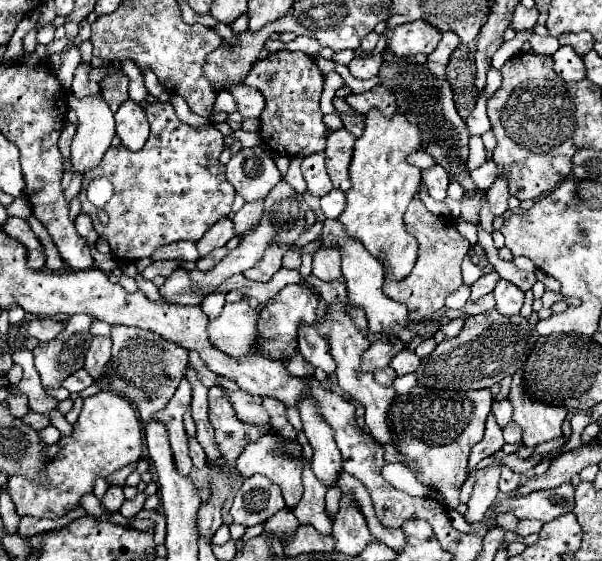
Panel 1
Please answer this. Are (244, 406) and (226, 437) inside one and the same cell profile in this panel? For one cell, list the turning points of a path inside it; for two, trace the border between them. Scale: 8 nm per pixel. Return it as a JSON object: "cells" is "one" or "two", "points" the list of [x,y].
{"cells":"two","points":[[226,391],[226,395],[228,395],[228,399],[233,405],[238,419],[241,419],[244,423],[267,427]]}

